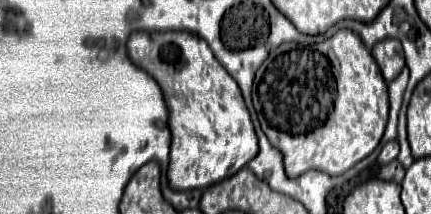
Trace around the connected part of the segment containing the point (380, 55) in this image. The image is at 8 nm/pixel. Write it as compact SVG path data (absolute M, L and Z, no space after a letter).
M384 40L384 42L378 42L372 48L372 56L378 62L378 66L380 66L386 82L392 82L402 72L404 64L406 64L400 40Z

